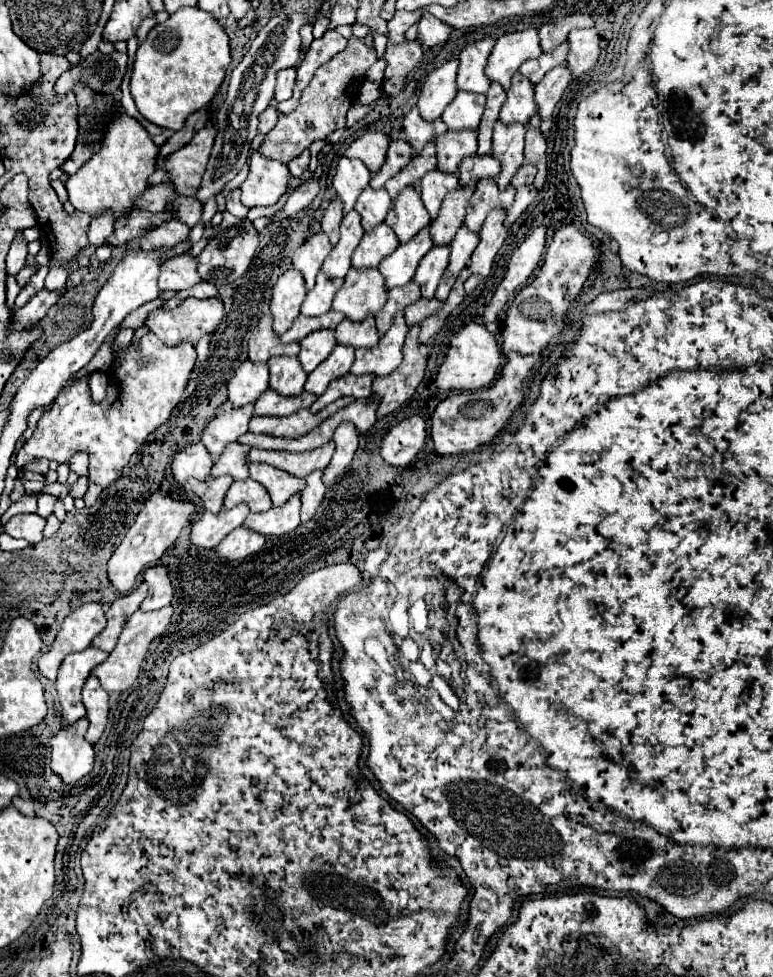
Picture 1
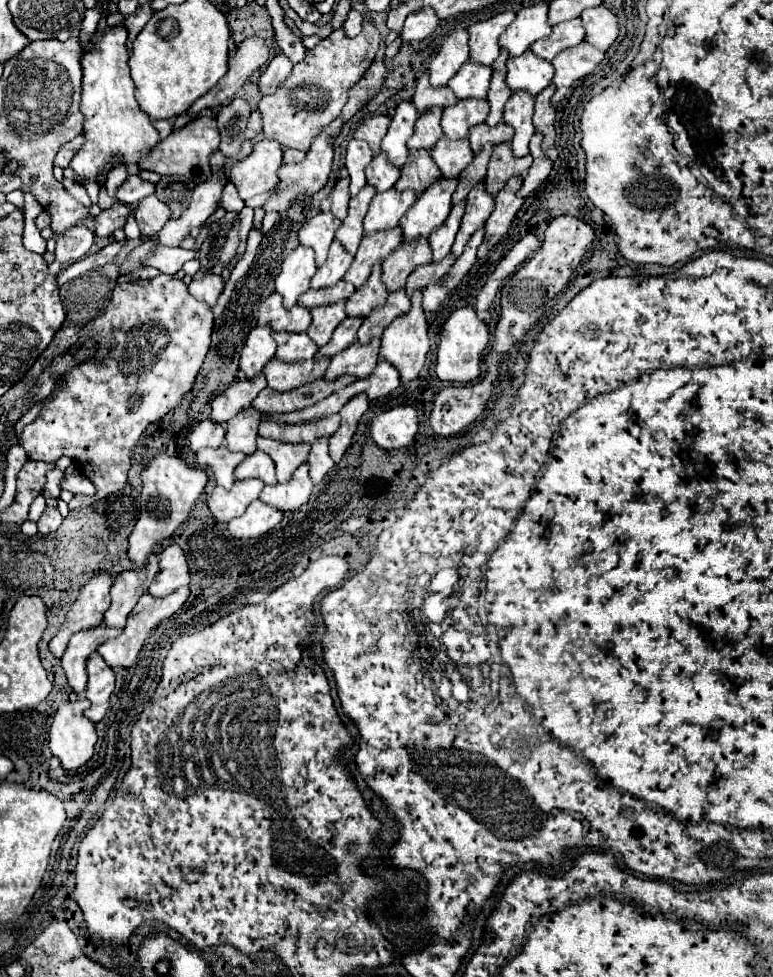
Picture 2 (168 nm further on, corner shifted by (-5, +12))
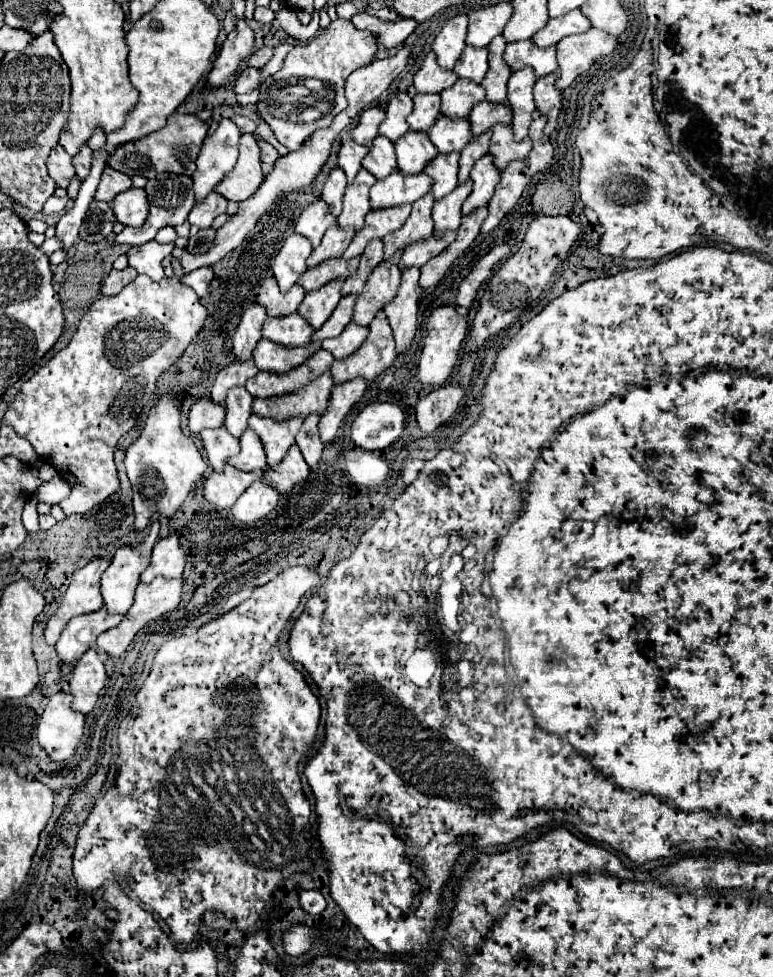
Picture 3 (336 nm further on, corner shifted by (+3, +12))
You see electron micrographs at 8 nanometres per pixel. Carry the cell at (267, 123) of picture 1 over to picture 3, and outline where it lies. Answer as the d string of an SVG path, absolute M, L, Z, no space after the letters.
M222 119L216 133L206 137L200 155L196 159L194 181L194 205L200 205L210 191L224 179L224 175L234 167L238 157L240 129L232 119Z

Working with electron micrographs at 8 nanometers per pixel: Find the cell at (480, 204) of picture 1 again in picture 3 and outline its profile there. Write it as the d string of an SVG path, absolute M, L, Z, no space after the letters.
M496 125L496 129L492 129L490 155L494 157L494 165L498 171L504 171L504 167L514 159L526 159L530 149L532 149L532 141L528 137L522 143L514 141L512 127L504 129L504 125Z

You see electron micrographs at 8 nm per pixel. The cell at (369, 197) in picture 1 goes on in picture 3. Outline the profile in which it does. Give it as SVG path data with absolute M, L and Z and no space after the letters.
M376 137L372 149L362 159L362 167L372 173L378 181L388 177L396 169L396 153L394 145L386 137Z

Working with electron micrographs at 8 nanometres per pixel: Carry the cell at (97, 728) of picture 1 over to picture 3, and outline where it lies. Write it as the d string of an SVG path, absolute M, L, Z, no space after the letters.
M92 647L80 657L80 661L72 669L72 679L70 679L70 689L74 695L72 709L88 715L96 701L98 693L102 691L106 683L106 669L98 657L98 651Z

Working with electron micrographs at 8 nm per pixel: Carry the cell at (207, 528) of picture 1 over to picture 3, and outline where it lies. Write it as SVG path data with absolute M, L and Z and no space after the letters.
M226 465L222 473L212 473L204 481L204 499L210 501L216 509L230 509L236 499L254 483L262 481L264 471L244 473L232 465Z

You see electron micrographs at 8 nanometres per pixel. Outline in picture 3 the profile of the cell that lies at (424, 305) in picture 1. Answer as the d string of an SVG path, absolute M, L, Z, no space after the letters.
M448 233L448 237L444 239L434 239L430 237L428 241L418 241L416 245L410 245L408 249L404 249L402 259L398 263L400 271L406 271L410 267L422 267L424 263L428 263L432 257L440 255L448 245L452 245L456 241L456 233Z

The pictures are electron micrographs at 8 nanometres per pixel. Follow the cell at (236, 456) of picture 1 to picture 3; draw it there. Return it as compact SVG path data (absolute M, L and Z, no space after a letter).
M236 387L236 389L228 391L224 427L234 437L240 437L246 431L246 427L248 427L246 421L252 415L252 401L254 401L254 397L244 387Z

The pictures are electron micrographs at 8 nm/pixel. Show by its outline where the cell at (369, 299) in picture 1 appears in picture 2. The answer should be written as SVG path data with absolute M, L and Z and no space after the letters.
M400 225L396 229L388 229L388 233L368 233L364 235L358 253L354 255L354 261L348 269L348 273L344 275L346 281L354 283L356 287L362 287L372 271L372 265L386 259L394 247L398 247L402 243L400 237Z

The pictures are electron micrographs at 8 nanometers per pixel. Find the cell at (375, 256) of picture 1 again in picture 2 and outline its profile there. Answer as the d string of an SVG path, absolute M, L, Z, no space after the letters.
M392 187L384 193L376 193L364 219L364 231L372 233L396 227L400 217L406 215L406 211L412 207L414 201L416 191L398 191Z

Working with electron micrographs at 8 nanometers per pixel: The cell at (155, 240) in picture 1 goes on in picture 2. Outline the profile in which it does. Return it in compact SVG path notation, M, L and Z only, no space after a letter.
M156 195L152 197L146 197L144 201L138 203L136 207L136 221L138 221L138 227L140 231L146 235L146 237L152 237L156 235L164 223L170 219L170 209L158 201Z

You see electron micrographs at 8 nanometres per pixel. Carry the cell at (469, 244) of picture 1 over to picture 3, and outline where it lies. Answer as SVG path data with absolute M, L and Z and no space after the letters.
M484 155L480 161L474 163L474 167L470 171L470 179L472 179L474 187L472 187L472 193L468 195L468 199L462 205L462 217L470 215L478 207L484 207L490 201L490 197L492 197L492 193L498 185L500 173L496 171L490 155Z

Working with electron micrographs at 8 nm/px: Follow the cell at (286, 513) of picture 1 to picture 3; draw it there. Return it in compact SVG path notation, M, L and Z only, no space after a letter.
M294 445L286 453L286 457L284 457L284 461L282 461L280 467L276 467L274 471L270 471L270 469L266 471L264 483L268 487L276 489L282 495L282 493L288 493L296 483L308 479L308 475L310 475L310 469L308 469L308 465L306 465L300 449Z

